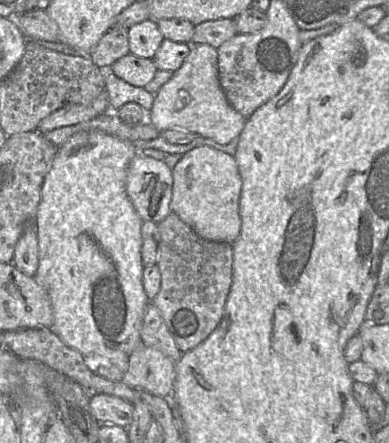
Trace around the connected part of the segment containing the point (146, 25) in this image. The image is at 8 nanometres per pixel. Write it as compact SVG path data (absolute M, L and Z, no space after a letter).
M144 20L130 27L128 32L129 51L131 54L153 59L165 39L154 20Z

